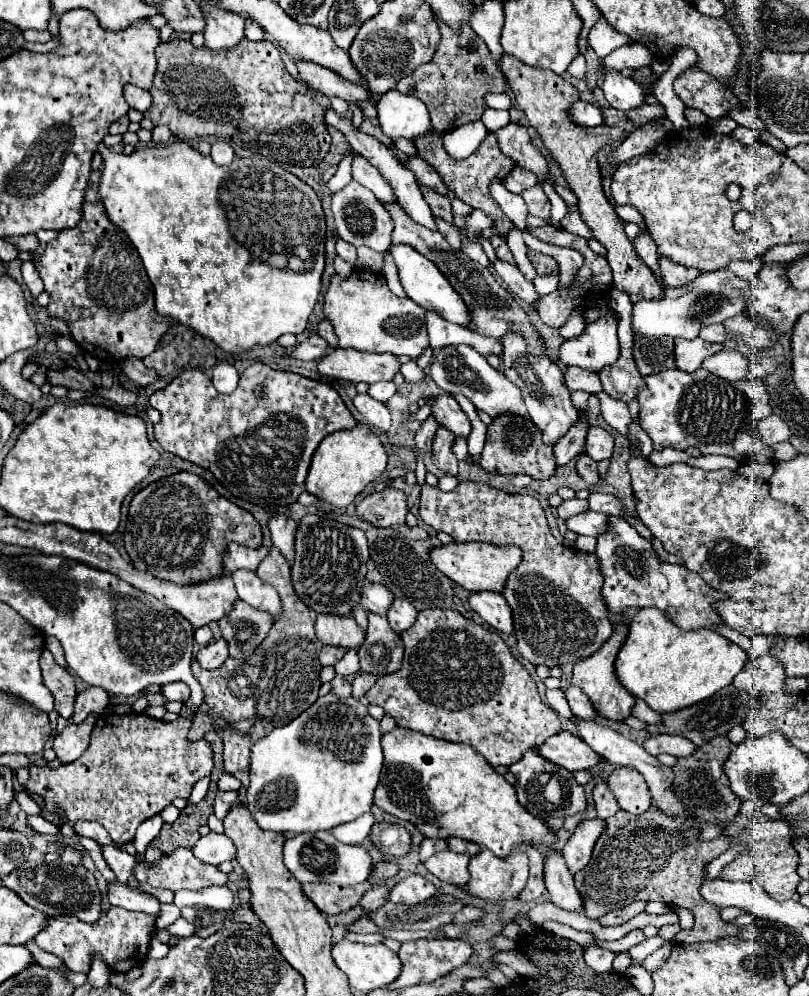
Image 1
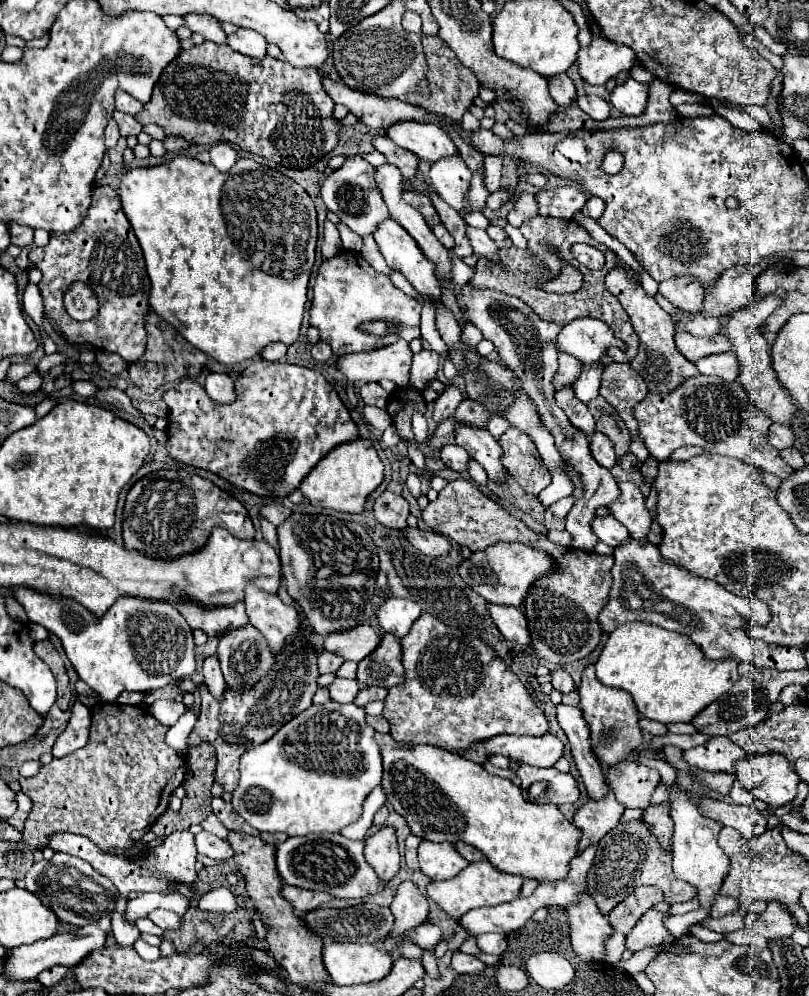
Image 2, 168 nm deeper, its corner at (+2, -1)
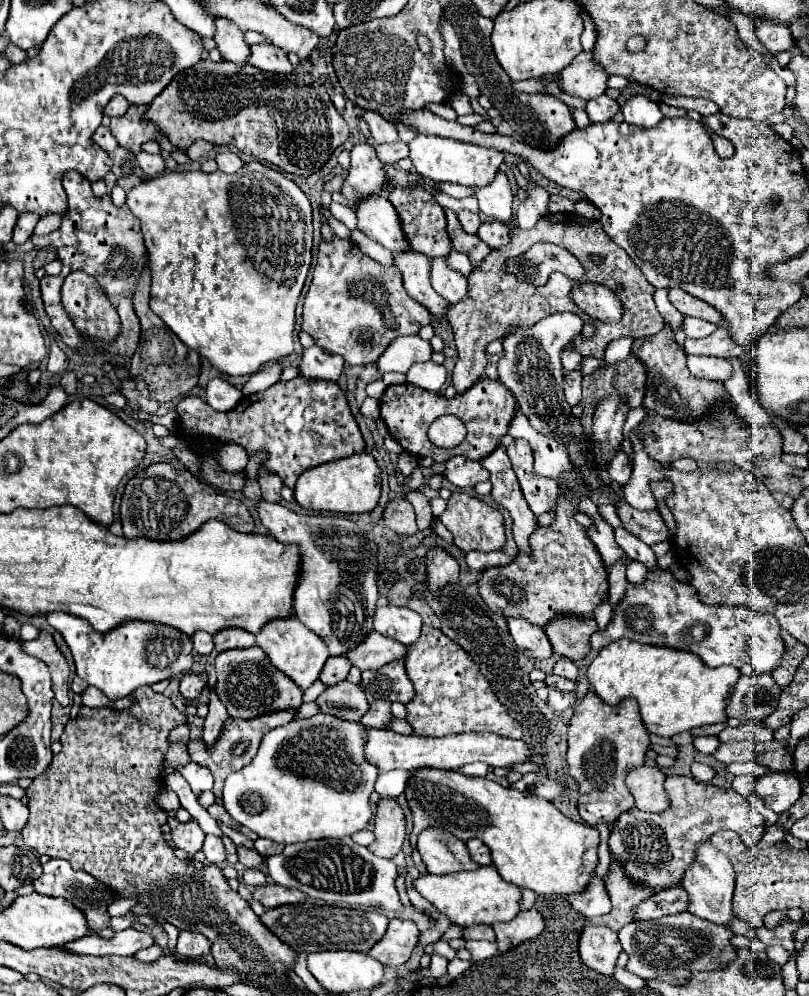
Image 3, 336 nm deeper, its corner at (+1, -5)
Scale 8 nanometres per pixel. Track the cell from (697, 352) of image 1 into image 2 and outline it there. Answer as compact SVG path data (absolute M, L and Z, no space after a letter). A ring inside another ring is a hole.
M686 330L676 332L676 348L690 362L696 362L710 354L720 354L720 352L732 350L730 340L724 334L718 334L714 338L696 338Z

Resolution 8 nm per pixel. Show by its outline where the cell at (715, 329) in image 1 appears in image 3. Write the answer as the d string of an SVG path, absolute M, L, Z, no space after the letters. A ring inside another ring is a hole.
M687 316L683 320L683 330L687 334L687 338L703 338L703 336L709 336L717 326L707 322L707 320L701 320L701 318L691 318Z

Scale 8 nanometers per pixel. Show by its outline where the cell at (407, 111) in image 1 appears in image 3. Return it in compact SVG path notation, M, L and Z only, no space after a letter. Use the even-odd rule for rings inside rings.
M419 134L409 142L409 150L411 150L409 158L413 160L413 166L421 176L431 178L435 182L455 182L469 188L487 186L495 178L495 172L499 170L499 166L503 164L503 154L499 150L483 148L463 140L453 140L453 138L437 138L433 134L429 136Z

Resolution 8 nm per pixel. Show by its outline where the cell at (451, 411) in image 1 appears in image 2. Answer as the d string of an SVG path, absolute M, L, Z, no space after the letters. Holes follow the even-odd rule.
M458 426L456 432L456 444L462 446L472 460L476 460L486 472L488 478L494 482L504 482L504 468L500 462L502 448L498 440L486 430L478 426Z

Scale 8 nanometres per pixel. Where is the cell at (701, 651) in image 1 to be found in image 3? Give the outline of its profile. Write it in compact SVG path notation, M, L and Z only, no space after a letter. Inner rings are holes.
M627 638L611 642L587 668L587 678L595 694L609 706L619 706L627 698L639 702L645 728L661 738L671 738L699 726L725 722L725 708L731 690L739 680L735 666L709 668L695 654L631 642Z

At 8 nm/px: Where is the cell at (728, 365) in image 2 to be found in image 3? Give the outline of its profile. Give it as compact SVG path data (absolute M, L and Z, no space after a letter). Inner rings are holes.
M687 354L687 368L693 376L705 380L727 380L731 376L731 364L725 358L715 356L693 356Z

